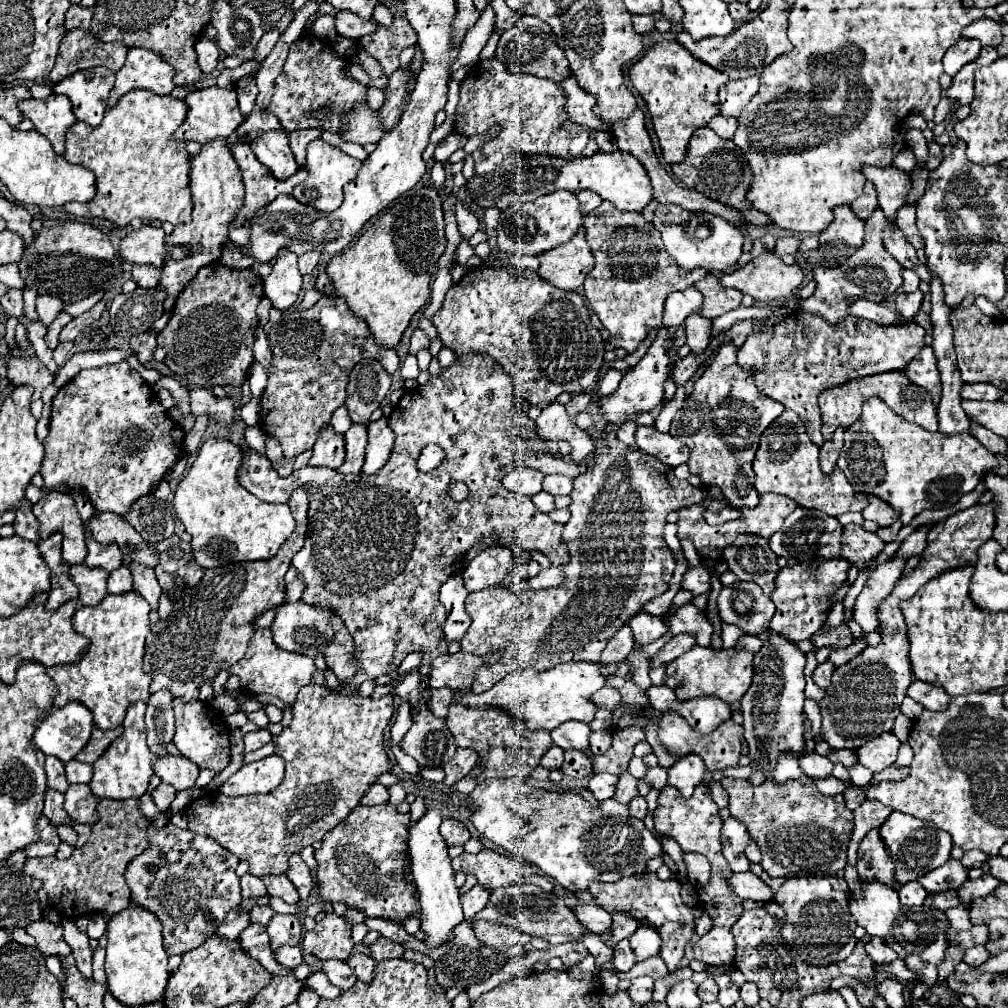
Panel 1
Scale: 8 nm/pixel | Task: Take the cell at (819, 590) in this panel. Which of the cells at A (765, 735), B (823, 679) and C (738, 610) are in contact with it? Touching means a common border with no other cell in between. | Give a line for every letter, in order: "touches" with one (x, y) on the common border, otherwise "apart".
A: touches (782, 636)
B: apart
C: touches (774, 612)

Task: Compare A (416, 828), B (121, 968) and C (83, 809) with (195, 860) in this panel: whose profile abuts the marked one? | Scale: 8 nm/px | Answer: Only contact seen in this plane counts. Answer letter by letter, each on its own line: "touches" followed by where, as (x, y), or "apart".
A: apart
B: touches (159, 922)
C: apart

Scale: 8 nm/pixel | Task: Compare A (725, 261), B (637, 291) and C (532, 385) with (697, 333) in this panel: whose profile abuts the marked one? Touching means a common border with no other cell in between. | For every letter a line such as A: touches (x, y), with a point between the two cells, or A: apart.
A: apart
B: apart
C: apart

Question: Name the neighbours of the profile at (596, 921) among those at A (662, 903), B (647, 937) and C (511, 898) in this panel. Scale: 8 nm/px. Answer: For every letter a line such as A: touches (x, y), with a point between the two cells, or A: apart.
A: touches (602, 908)
B: apart
C: touches (577, 918)

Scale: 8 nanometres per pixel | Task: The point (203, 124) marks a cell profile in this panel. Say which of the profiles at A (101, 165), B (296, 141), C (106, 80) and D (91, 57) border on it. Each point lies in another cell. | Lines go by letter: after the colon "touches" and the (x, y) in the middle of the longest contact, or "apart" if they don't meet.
A: touches (180, 124)
B: apart
C: apart
D: apart

